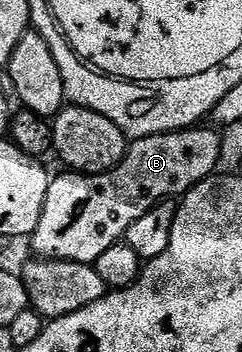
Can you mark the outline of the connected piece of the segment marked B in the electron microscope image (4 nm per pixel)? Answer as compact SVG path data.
M204 128L137 137L129 144L120 164L107 173L85 175L64 171L53 176L42 219L34 234L35 256L50 261L77 261L92 265L106 247L123 238L134 219L142 219L146 211L161 201L183 198L198 183L208 180L217 172L220 137L215 128Z

